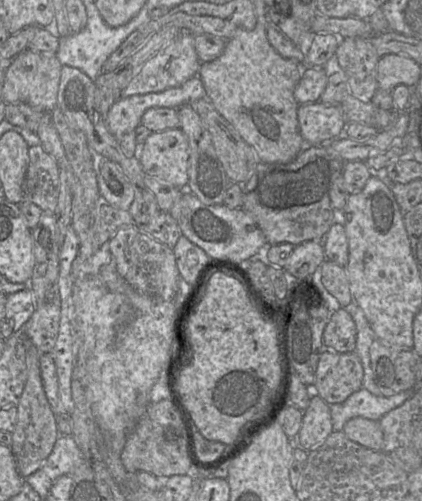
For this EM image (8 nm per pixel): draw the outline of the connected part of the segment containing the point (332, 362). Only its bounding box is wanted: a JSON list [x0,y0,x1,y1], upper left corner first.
[314,350,363,405]

